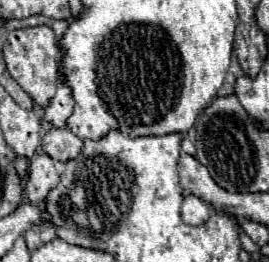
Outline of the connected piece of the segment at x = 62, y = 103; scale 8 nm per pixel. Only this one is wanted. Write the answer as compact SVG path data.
M58 81L58 89L56 95L48 101L48 105L44 107L44 115L42 119L48 121L52 127L62 129L68 121L68 117L72 115L74 109L74 99L72 99L72 91L64 81Z

